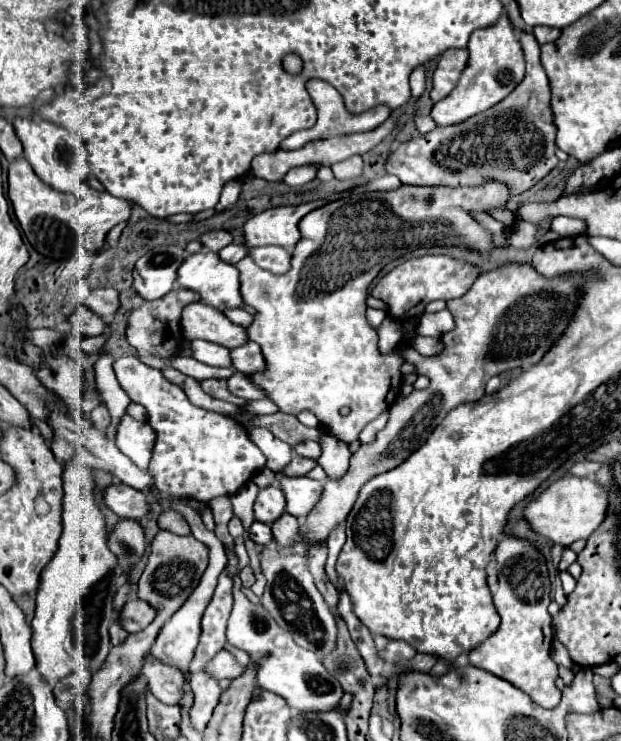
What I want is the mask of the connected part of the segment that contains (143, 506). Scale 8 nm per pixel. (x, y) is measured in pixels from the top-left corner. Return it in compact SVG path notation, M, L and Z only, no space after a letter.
M112 484L110 488L106 488L104 504L120 518L142 520L150 512L146 496L126 484Z

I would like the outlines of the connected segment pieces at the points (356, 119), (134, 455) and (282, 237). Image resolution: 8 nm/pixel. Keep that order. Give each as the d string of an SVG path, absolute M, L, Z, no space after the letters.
M310 80L308 84L308 92L316 104L316 110L318 110L318 122L308 128L308 130L298 130L294 132L292 136L288 136L286 140L282 140L280 148L286 148L286 150L294 150L294 148L300 148L302 144L310 142L310 140L319 140L330 138L330 136L338 136L338 134L356 134L356 132L366 132L366 130L372 130L372 128L378 128L388 116L390 116L390 110L386 106L376 106L364 114L350 114L342 102L342 98L338 96L338 90L334 86L330 86L328 82L324 80Z
M128 414L122 416L116 432L116 444L122 454L126 454L140 468L148 468L156 434L148 422L138 422Z
M312 202L298 204L298 206L278 206L264 210L252 216L244 224L244 238L248 248L256 246L282 246L294 248L300 240L298 222L312 210Z

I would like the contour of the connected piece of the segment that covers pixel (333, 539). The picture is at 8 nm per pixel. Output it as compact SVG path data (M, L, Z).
M340 522L328 536L328 560L326 560L326 572L330 576L330 580L334 582L334 586L340 590L340 584L338 584L338 576L336 576L336 570L334 570L334 564L336 564L336 558L344 546L344 540L346 540L346 534L344 534L344 522Z

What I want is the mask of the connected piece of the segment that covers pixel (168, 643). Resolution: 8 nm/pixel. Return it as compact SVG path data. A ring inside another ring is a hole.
M160 496L158 502L160 502L166 510L182 512L182 516L186 516L186 520L188 520L188 524L190 524L190 528L192 528L192 536L210 548L210 564L208 564L208 568L206 568L206 572L204 572L200 584L198 584L196 590L190 594L190 598L182 604L182 608L162 626L162 630L160 630L160 634L158 634L156 642L154 642L154 646L152 646L152 650L150 650L150 654L152 654L156 660L160 660L162 664L174 666L174 668L178 668L178 670L184 672L184 670L188 670L188 666L190 666L190 662L192 662L192 658L194 658L194 650L196 650L198 640L200 640L200 620L202 620L202 614L204 614L206 606L208 606L210 600L212 600L212 594L214 594L214 588L216 588L216 580L218 580L220 572L226 568L228 558L226 558L226 552L224 552L222 542L216 538L214 532L208 532L208 530L206 530L206 526L202 524L202 518L200 518L190 506L186 506L182 500L172 502L168 496Z

